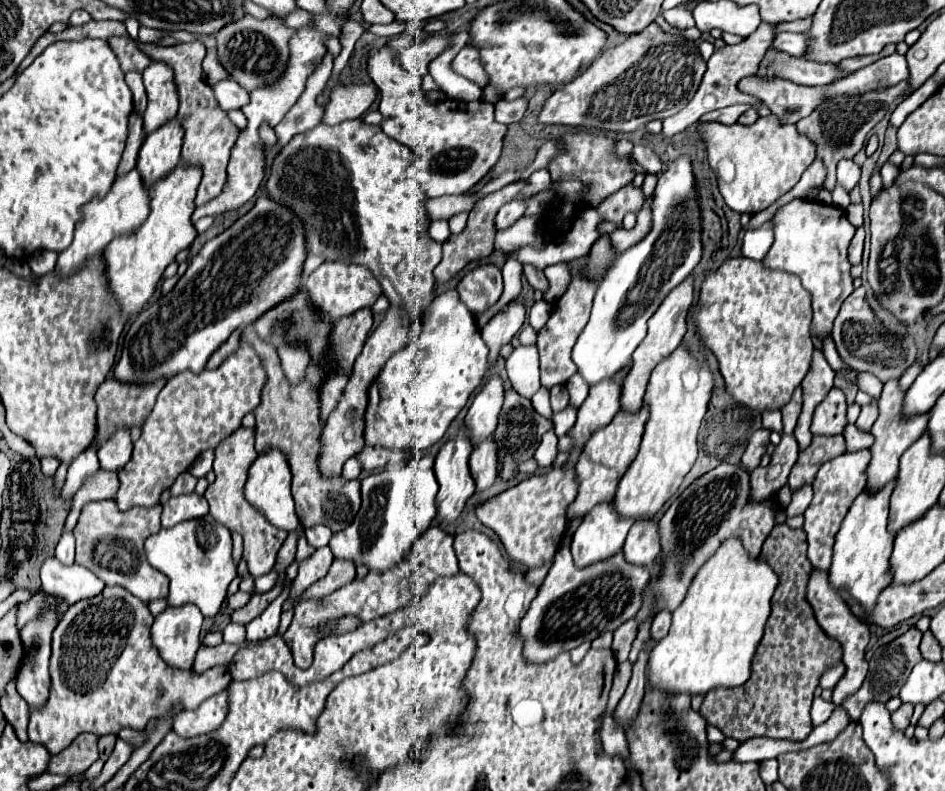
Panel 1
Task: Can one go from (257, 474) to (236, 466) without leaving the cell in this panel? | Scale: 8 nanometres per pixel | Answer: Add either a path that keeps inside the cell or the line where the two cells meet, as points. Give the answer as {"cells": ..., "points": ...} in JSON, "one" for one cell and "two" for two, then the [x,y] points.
{"cells":"two","points":[[258,454],[256,460],[248,468],[247,482],[244,488],[245,497],[254,508],[257,508],[266,517],[270,524],[288,533]]}

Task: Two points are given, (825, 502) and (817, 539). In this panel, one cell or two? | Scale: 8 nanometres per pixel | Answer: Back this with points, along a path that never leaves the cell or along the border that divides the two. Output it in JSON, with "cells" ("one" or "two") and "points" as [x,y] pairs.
{"cells":"one","points":[[819,522]]}

